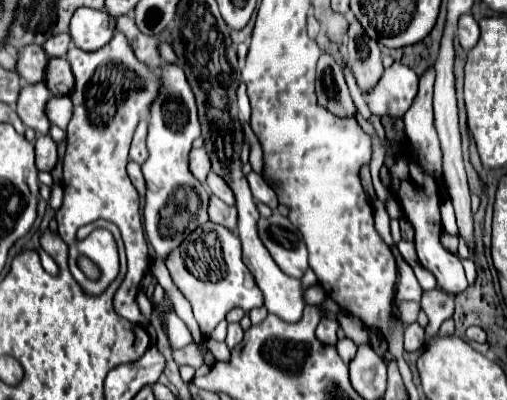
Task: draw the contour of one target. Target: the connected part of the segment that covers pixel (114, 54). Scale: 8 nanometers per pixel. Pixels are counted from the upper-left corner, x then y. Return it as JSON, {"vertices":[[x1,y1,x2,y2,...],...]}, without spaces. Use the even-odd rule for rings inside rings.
{"vertices":[[115,31,107,47,93,53,69,45,65,59,71,65,75,87,69,93,73,117,67,127,67,151,63,157,63,205,57,211,59,235,66,243,75,241,81,225,95,219,113,221,123,233,127,247,127,273,117,295,115,311,135,325,147,326,149,319,137,305,143,275,149,269,149,247,143,235,139,195,127,175,127,155,133,131,141,119,147,119,151,99,159,91,159,77,135,59,125,35]]}

